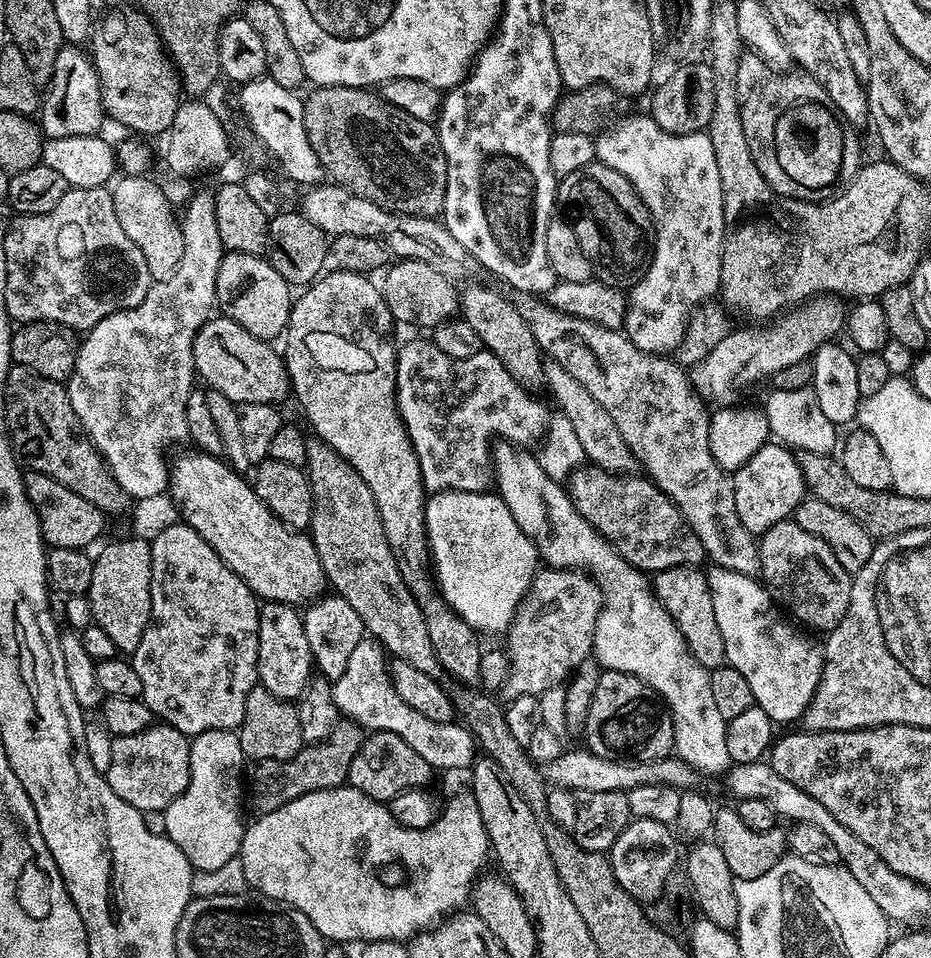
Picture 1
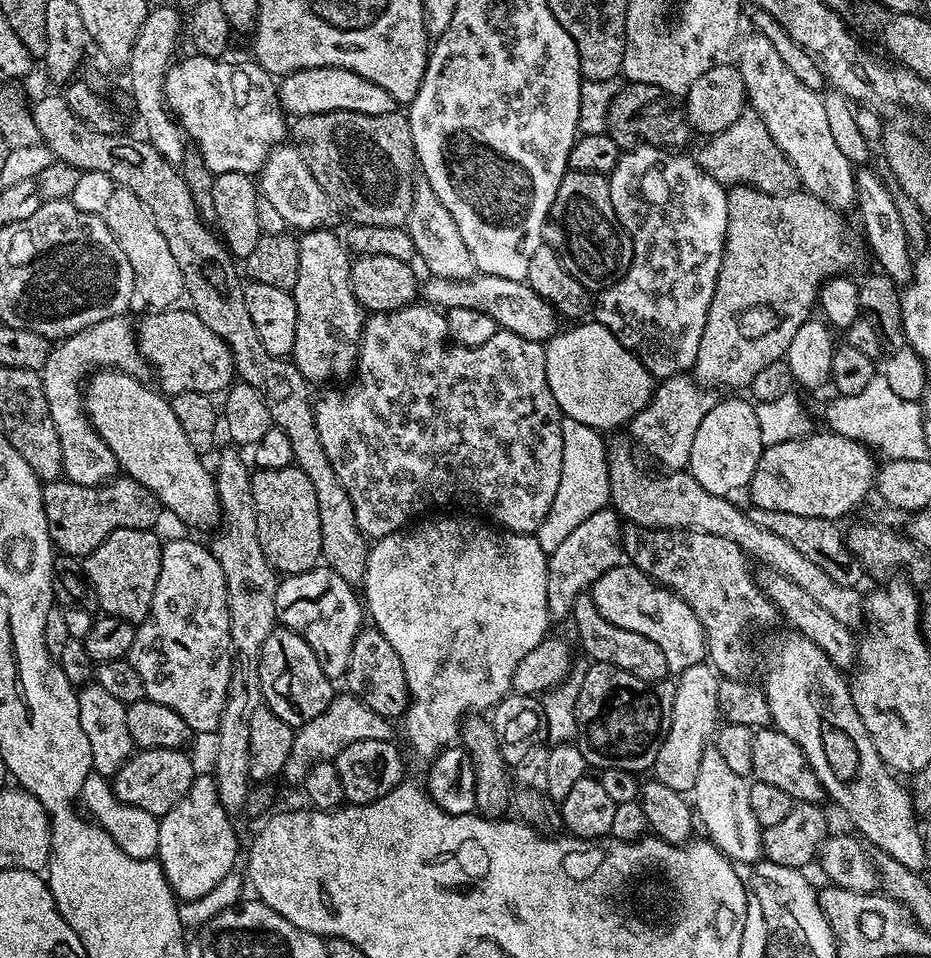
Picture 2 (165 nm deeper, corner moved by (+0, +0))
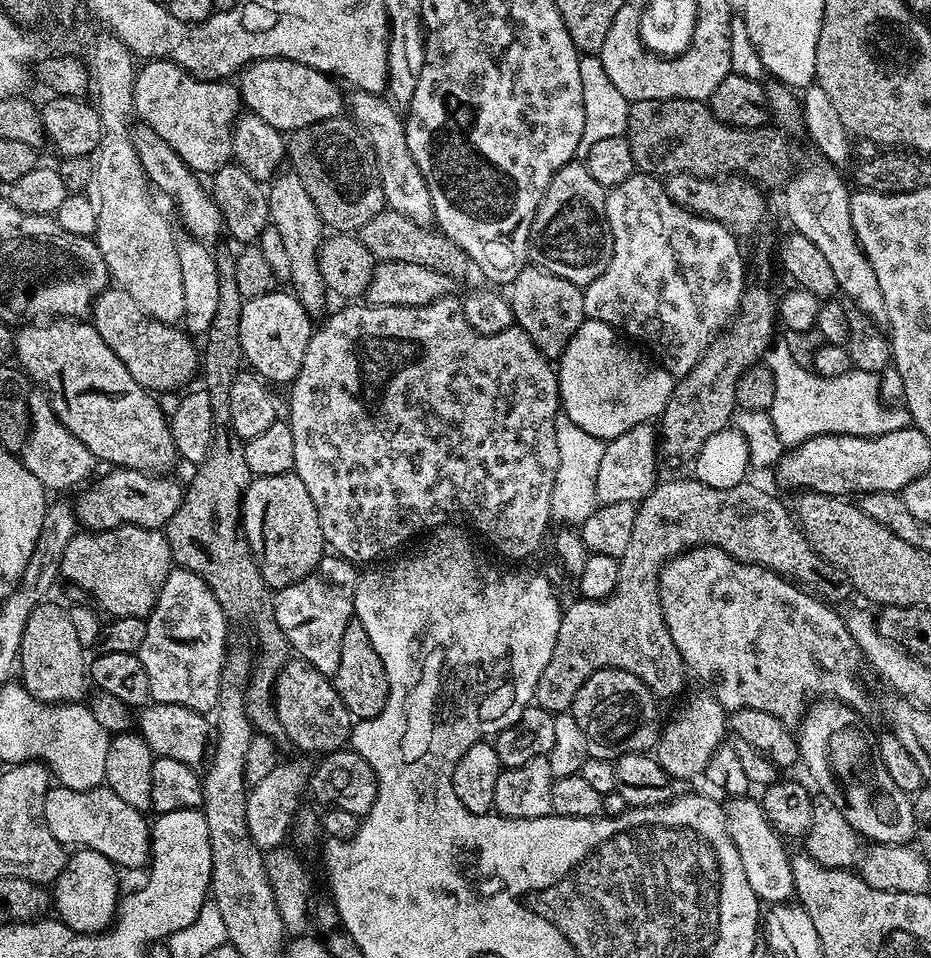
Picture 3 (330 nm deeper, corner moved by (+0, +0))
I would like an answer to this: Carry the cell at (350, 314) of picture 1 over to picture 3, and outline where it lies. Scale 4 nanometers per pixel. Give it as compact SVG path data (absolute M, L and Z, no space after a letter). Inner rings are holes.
M281 171L271 181L267 193L271 227L282 234L282 243L286 245L286 254L290 257L291 287L309 316L319 317L326 297L324 279L320 273L320 246L326 239L324 219L318 214L318 206L314 206L310 194L306 194L306 186L302 186L302 178L298 178L296 172Z

